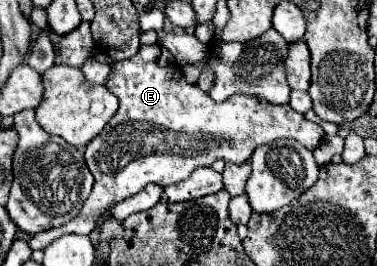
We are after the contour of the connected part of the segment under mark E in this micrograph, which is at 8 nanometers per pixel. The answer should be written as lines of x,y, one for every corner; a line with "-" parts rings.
159,43
153,45
141,45
139,53
127,61
113,63
113,73
107,83
107,89
113,91
119,97
119,109
113,115
113,119
103,127
103,131
93,137
85,147
85,161
89,171
95,177
95,185
87,201
83,203
83,209
79,215
75,215
69,223
47,229
43,233
37,233
29,239
31,249
45,249
51,241
75,233
75,235
89,235
97,221
119,201
133,197
139,193
147,183
157,183
161,187
173,185
177,181
183,181
191,175
195,167
209,167
217,159
225,159
231,163
245,163
253,155
253,151
259,145
267,145
275,139
295,139
303,143
307,149
315,151
325,137
323,129
317,123
307,121
301,113
291,109
291,105
271,105
267,101
259,101
251,95
233,95
223,103
215,103
209,93
201,91
197,85
191,85
185,81
183,69
177,63
159,65

